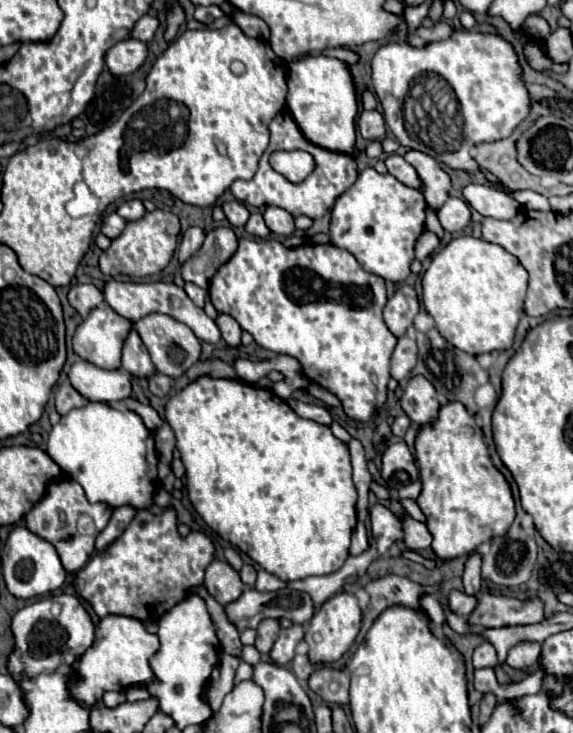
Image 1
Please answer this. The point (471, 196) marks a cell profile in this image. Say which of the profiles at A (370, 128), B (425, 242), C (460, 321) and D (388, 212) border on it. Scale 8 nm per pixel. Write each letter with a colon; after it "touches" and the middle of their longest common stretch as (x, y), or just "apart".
A: apart
B: apart
C: apart
D: apart

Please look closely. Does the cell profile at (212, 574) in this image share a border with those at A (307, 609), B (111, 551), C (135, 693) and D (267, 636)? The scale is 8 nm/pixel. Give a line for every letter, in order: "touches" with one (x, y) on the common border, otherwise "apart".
A: touches (236, 598)
B: touches (205, 571)
C: apart
D: apart

